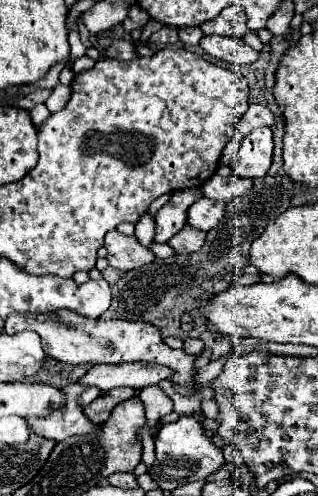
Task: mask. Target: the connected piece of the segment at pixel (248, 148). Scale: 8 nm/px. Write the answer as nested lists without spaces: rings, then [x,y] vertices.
[[[268,126],[252,130],[240,142],[240,150],[236,160],[232,162],[232,170],[242,178],[260,178],[268,172],[272,162],[272,130]]]

